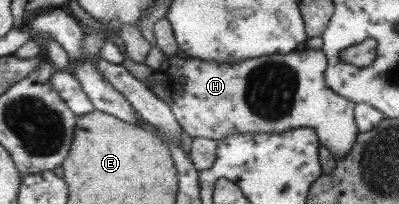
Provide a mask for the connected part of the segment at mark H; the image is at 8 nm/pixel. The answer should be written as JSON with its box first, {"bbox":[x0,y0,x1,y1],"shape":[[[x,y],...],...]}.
{"bbox":[150,48,359,159],"shape":[[[297,48],[282,55],[263,55],[235,64],[219,64],[195,57],[175,58],[165,55],[160,68],[150,76],[151,92],[167,103],[182,126],[182,132],[192,137],[205,137],[216,141],[236,132],[281,133],[287,129],[312,128],[320,140],[320,146],[327,148],[337,159],[351,152],[359,129],[354,119],[354,103],[339,96],[327,86],[324,74],[328,62],[321,49]]]}

